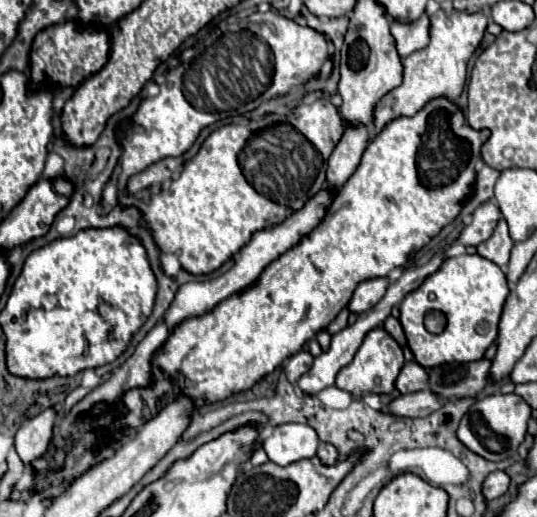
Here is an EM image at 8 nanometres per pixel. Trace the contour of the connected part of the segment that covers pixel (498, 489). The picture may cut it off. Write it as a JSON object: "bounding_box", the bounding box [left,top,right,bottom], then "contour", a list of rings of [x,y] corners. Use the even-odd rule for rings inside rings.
{"bounding_box":[483,471,509,501],"contour":[[[493,471],[483,481],[483,497],[485,501],[501,497],[509,487],[509,475],[505,471]]]}

